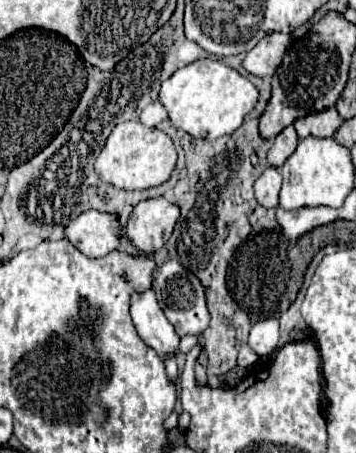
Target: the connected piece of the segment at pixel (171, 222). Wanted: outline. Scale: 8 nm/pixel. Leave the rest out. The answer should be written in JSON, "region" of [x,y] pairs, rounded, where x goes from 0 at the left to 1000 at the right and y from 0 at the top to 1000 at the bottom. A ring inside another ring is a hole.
{"region":[[[463,437],[402,442],[374,459],[351,512],[362,534],[390,556],[435,561],[480,525],[497,481],[503,481],[497,450],[475,450]]]}

